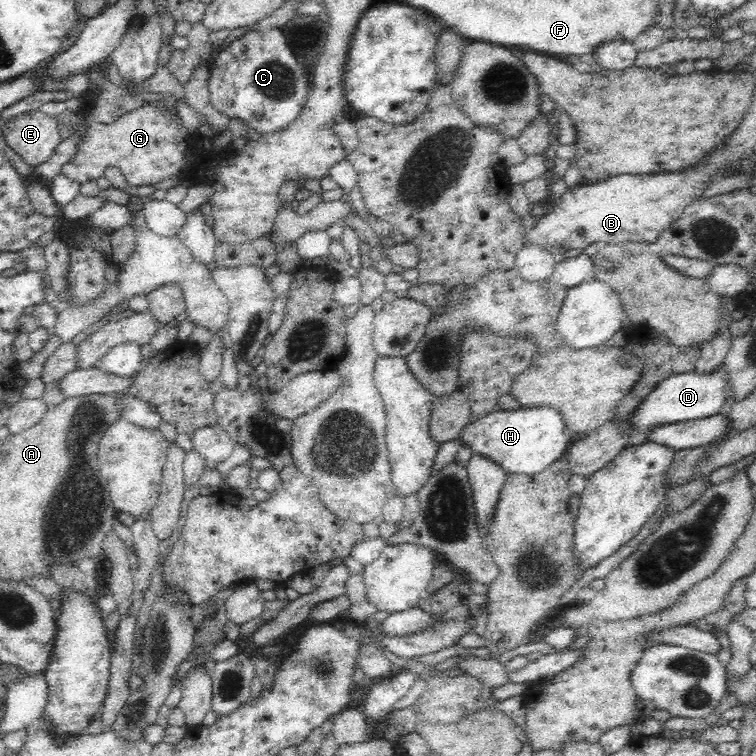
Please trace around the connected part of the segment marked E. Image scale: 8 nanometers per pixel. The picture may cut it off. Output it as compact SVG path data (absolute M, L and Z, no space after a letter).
M40 110L16 115L1 130L7 146L32 168L48 162L62 140L56 119Z

